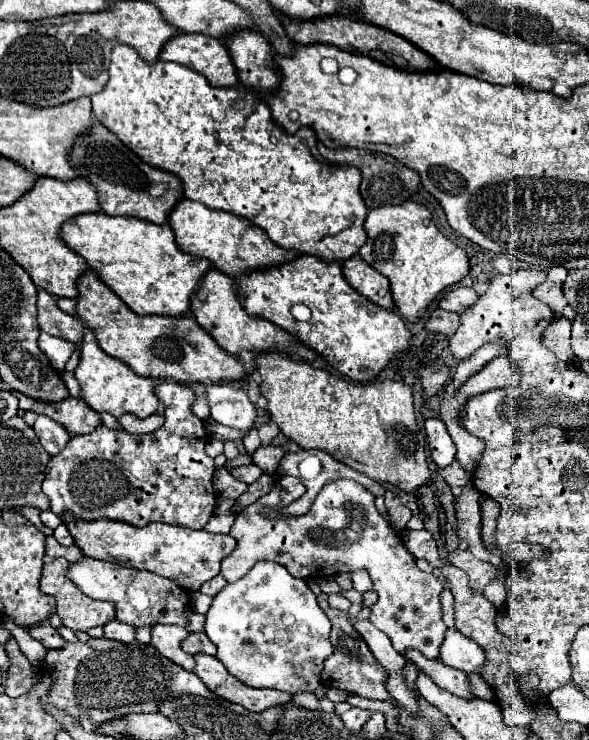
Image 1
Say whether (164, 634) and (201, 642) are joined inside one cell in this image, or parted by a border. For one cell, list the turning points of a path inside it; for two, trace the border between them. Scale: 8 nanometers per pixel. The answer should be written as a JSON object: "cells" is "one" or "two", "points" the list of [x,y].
{"cells":"two","points":[[190,633],[188,639],[185,639],[181,643],[181,647],[187,653],[190,653],[194,656]]}

